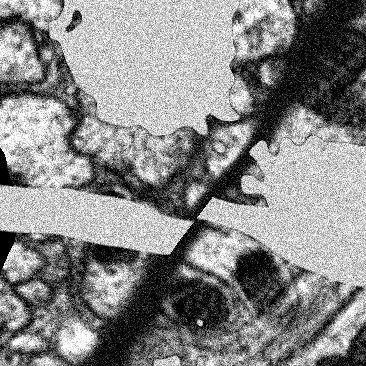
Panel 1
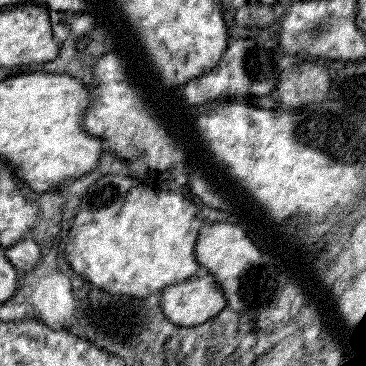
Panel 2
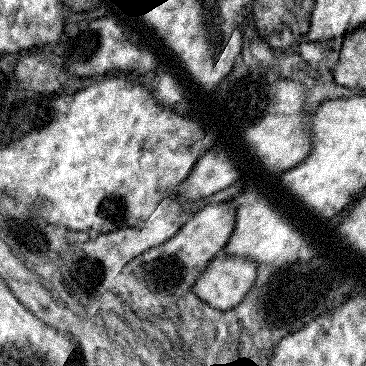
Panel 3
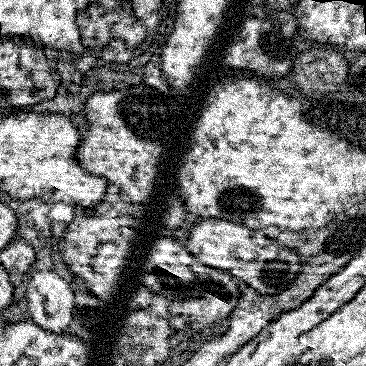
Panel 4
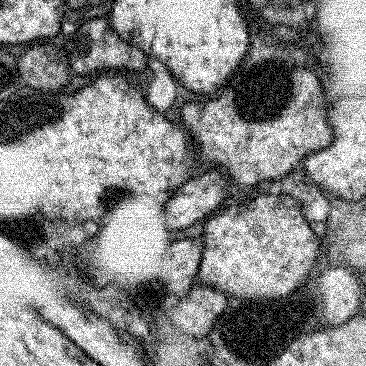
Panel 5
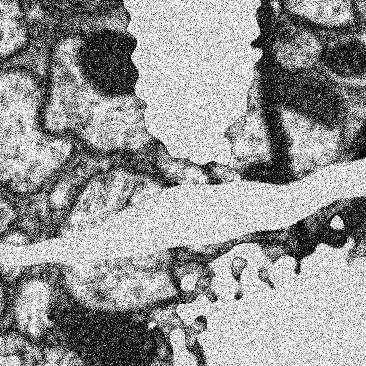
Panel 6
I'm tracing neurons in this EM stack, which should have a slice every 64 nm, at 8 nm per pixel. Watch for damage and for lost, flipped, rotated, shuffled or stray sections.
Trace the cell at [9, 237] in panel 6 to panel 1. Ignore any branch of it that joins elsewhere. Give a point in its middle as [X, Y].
[35, 292]

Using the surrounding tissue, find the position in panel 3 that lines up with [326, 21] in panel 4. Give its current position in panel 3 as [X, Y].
[35, 24]

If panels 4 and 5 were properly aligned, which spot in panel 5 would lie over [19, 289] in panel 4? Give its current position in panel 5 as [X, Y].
[360, 288]

